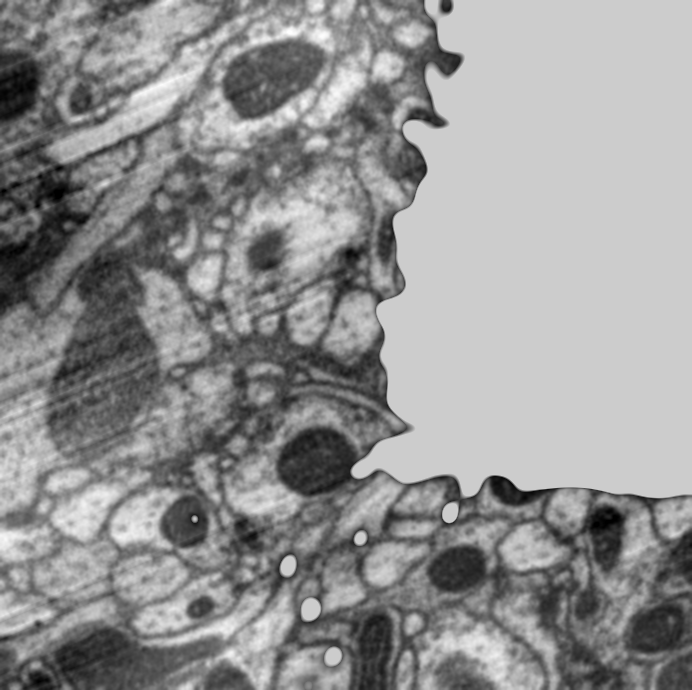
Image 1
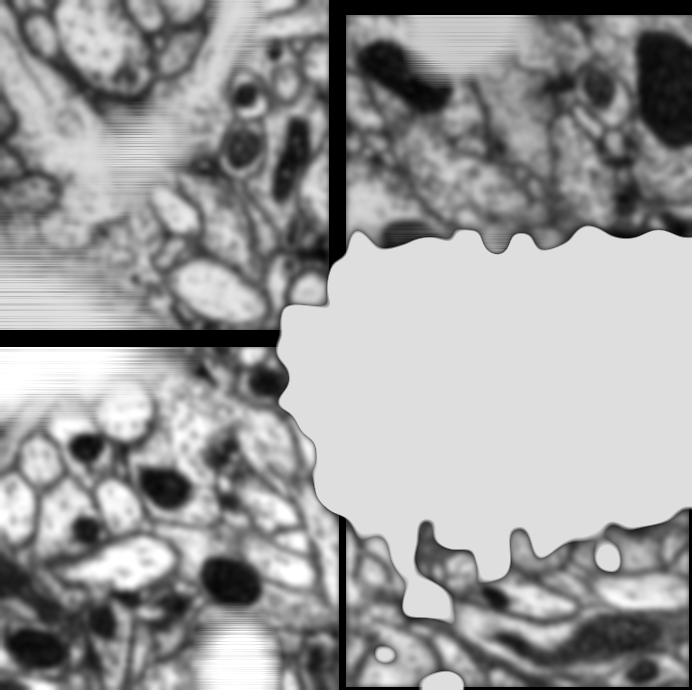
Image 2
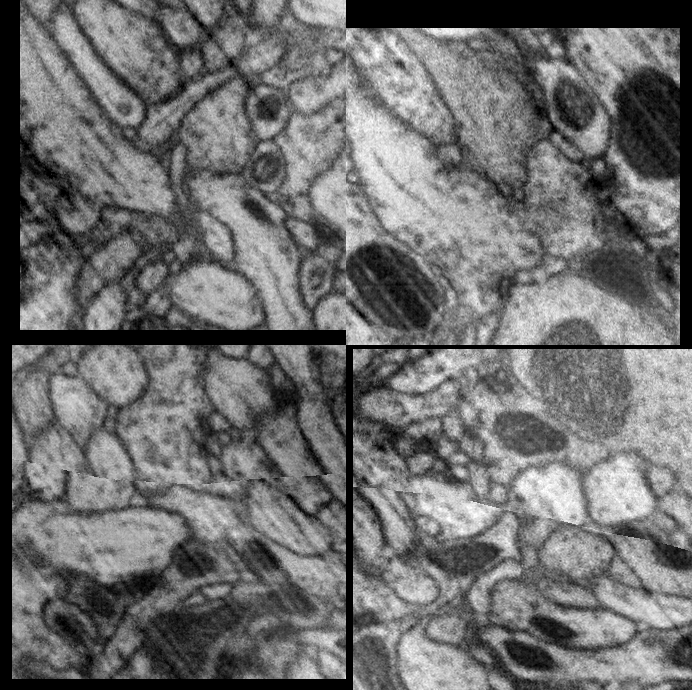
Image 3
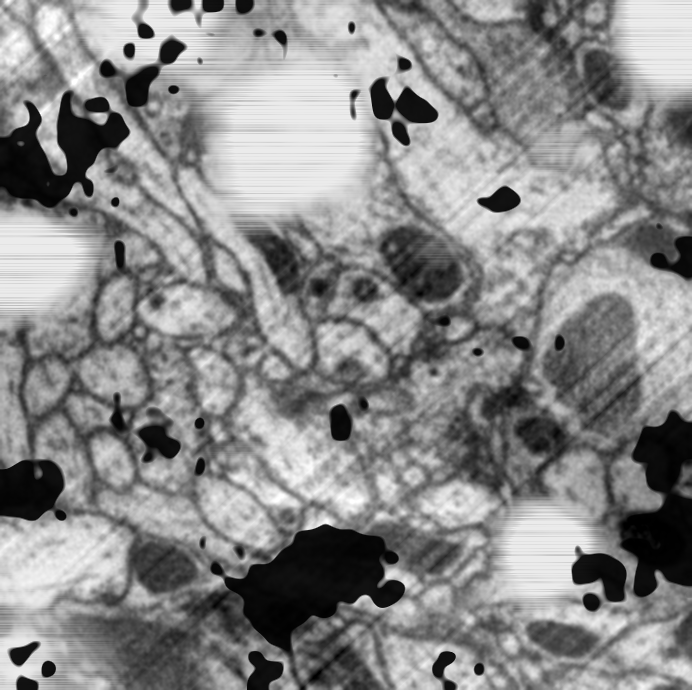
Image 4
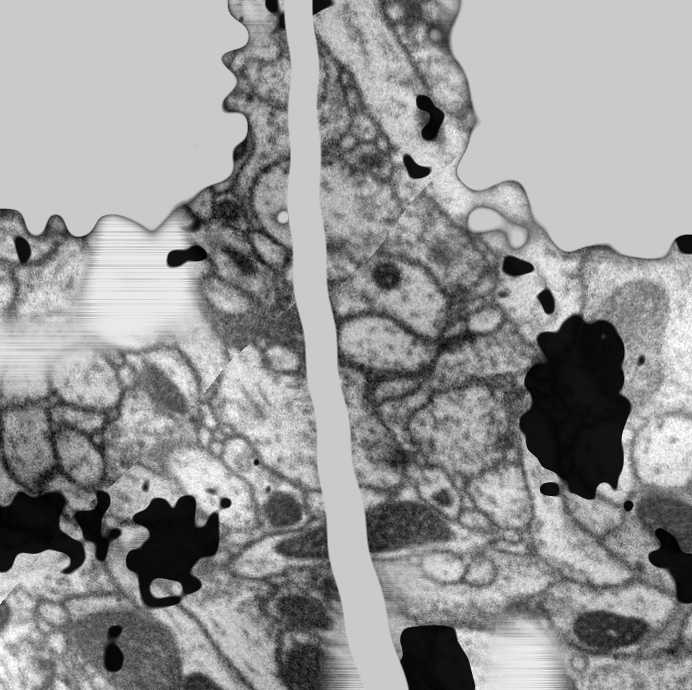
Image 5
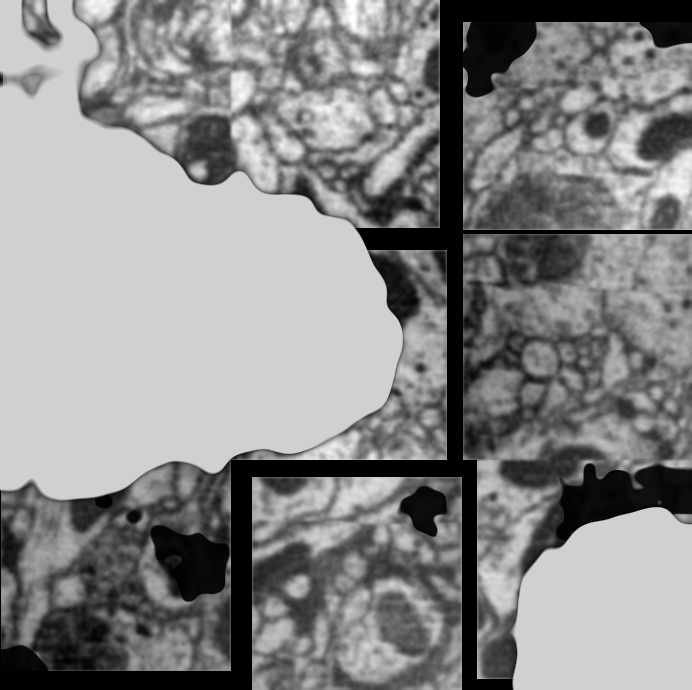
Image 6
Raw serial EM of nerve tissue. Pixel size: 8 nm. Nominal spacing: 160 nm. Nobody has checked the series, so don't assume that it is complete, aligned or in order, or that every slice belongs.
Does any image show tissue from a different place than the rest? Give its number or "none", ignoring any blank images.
6

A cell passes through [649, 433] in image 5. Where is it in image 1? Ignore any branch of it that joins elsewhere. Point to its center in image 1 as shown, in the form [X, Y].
[81, 517]

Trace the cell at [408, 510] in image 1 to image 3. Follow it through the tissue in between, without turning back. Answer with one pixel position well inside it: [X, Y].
[244, 460]

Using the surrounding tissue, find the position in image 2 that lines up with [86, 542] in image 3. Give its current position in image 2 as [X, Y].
[55, 566]

